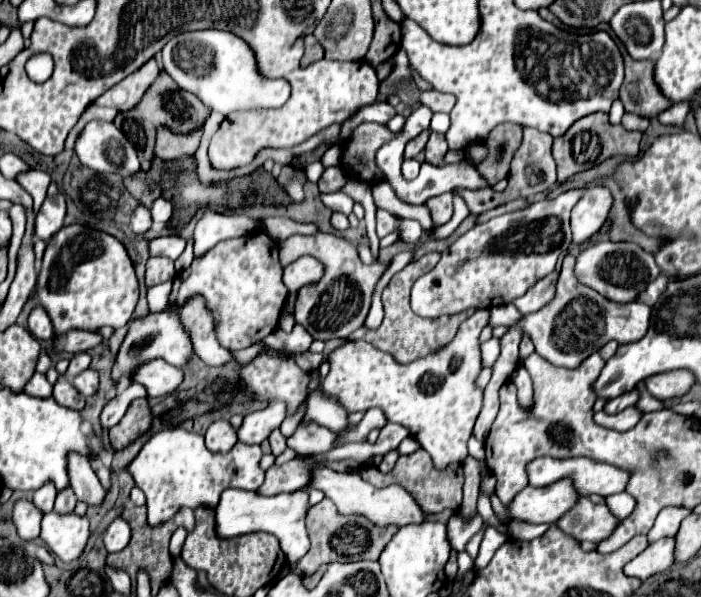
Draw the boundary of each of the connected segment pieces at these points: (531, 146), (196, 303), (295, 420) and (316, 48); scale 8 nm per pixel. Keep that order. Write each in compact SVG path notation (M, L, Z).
M524 128L524 140L514 154L506 200L530 198L556 184L556 162L552 158L552 136L536 128Z
M192 296L188 300L188 306L180 310L180 316L188 326L190 338L194 342L194 352L202 362L206 362L208 366L222 366L232 360L232 354L216 342L212 330L212 316L208 314L206 301L202 296Z
M301 405L298 412L293 415L293 416L287 416L284 421L282 422L282 424L284 424L284 428L281 429L283 430L282 431L282 434L284 435L284 438L288 438L288 436L291 436L298 424L300 423L302 417L304 416L304 413L305 413L305 410L306 410L306 407L305 405Z
M306 34L306 36L304 36L304 56L302 56L302 60L300 60L300 66L306 68L308 64L320 60L322 56L324 56L322 46L316 42L316 38L314 38L312 34Z

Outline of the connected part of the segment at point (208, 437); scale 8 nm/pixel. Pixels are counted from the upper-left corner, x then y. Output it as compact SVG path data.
M216 420L204 434L206 448L210 452L228 452L236 444L236 430L228 420Z

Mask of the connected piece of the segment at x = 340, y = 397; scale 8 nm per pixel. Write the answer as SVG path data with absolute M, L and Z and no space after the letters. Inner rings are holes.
M476 310L460 326L450 344L410 364L396 362L392 354L374 348L370 342L348 340L330 354L330 372L322 380L322 390L336 398L348 412L386 404L386 418L410 428L410 436L418 438L430 454L434 468L444 470L452 462L462 462L464 454L468 454L466 442L482 408L482 390L474 386L474 380L482 370L478 336L486 324L488 312Z

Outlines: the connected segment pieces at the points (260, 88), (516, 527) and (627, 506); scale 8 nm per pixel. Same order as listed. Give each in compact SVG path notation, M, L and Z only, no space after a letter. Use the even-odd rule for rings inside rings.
M210 28L178 34L164 44L162 64L182 90L196 94L206 106L220 114L252 108L280 108L290 98L286 80L260 78L252 50L232 32Z
M512 520L508 524L508 532L516 540L534 540L546 530L548 530L548 524L530 524L530 522L518 522L518 520Z
M624 490L624 492L618 492L618 494L610 494L606 496L606 504L608 508L612 510L612 514L616 514L616 518L624 520L636 506L636 500Z

